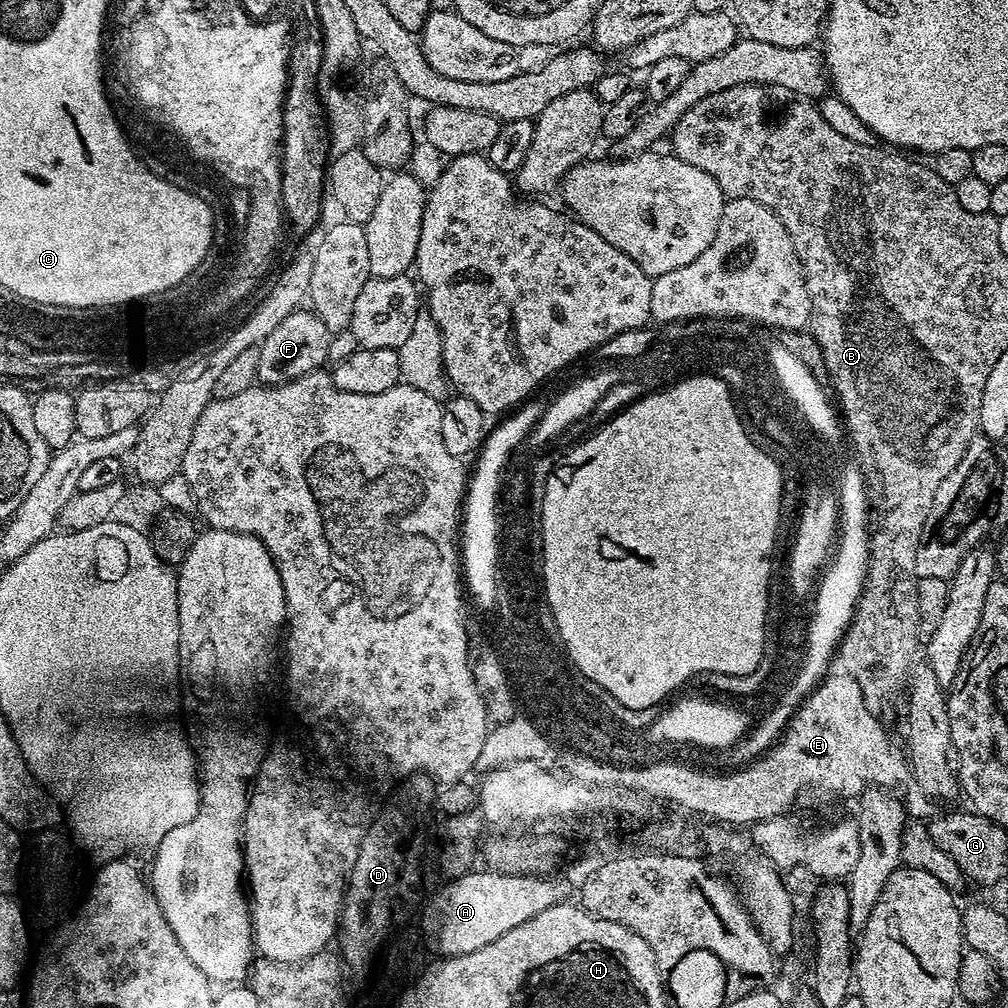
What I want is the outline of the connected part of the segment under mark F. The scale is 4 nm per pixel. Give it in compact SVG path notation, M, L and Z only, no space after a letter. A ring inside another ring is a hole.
M297 310L286 314L286 318L282 318L282 322L278 322L278 326L270 334L266 334L264 341L258 346L260 357L257 381L264 386L275 386L300 378L307 372L323 369L329 363L331 341L331 330L326 326L326 322L322 322L322 318L318 318L316 312Z

